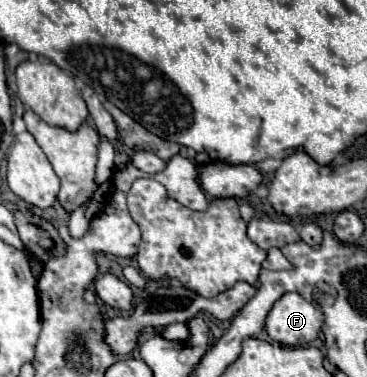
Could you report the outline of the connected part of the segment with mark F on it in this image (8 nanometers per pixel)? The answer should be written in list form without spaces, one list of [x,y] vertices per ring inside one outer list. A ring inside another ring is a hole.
[[[298,293],[282,295],[266,317],[268,335],[286,345],[300,347],[314,341],[322,327],[322,313]]]

